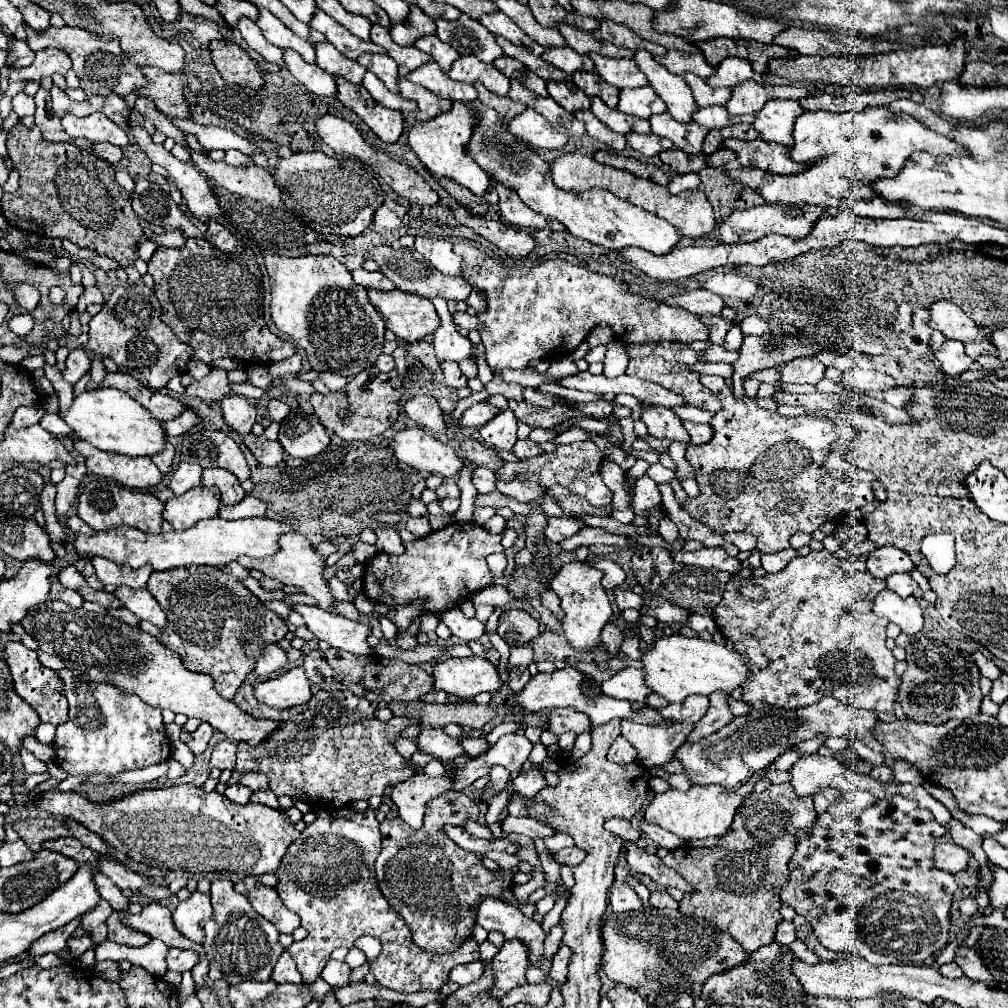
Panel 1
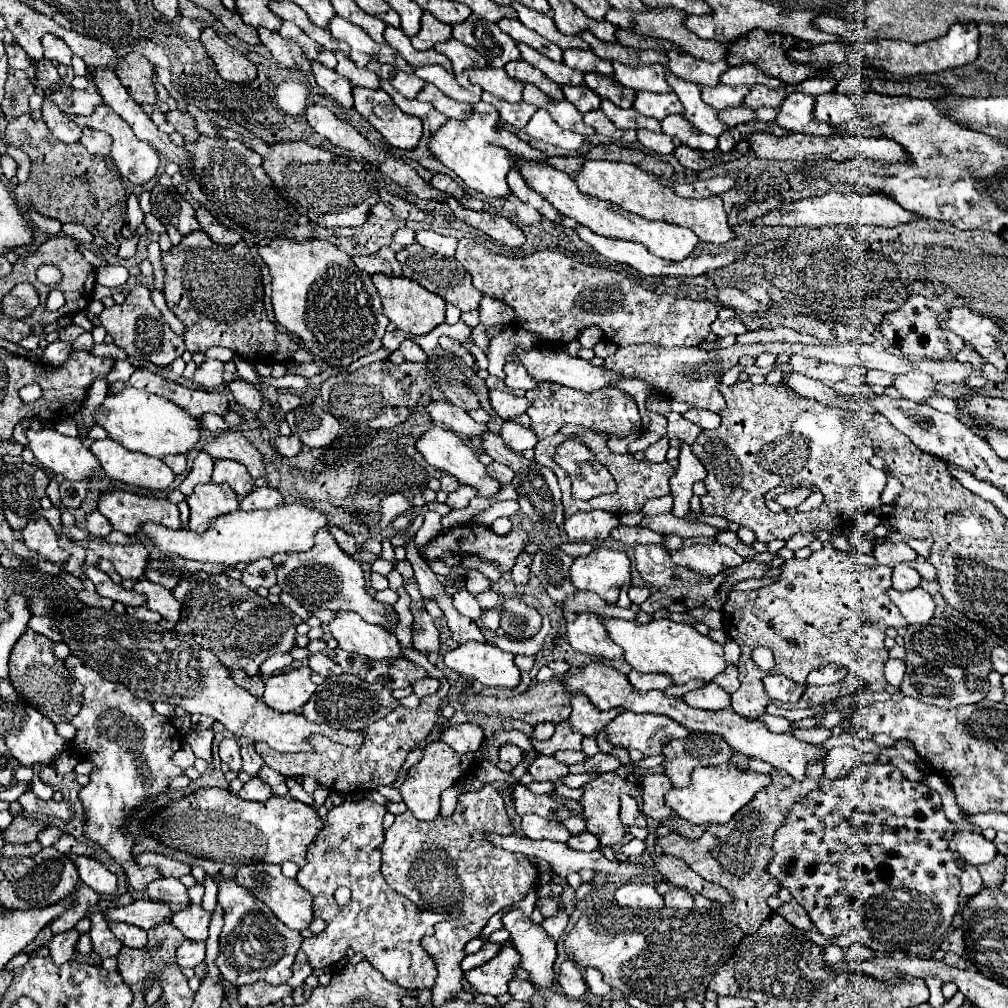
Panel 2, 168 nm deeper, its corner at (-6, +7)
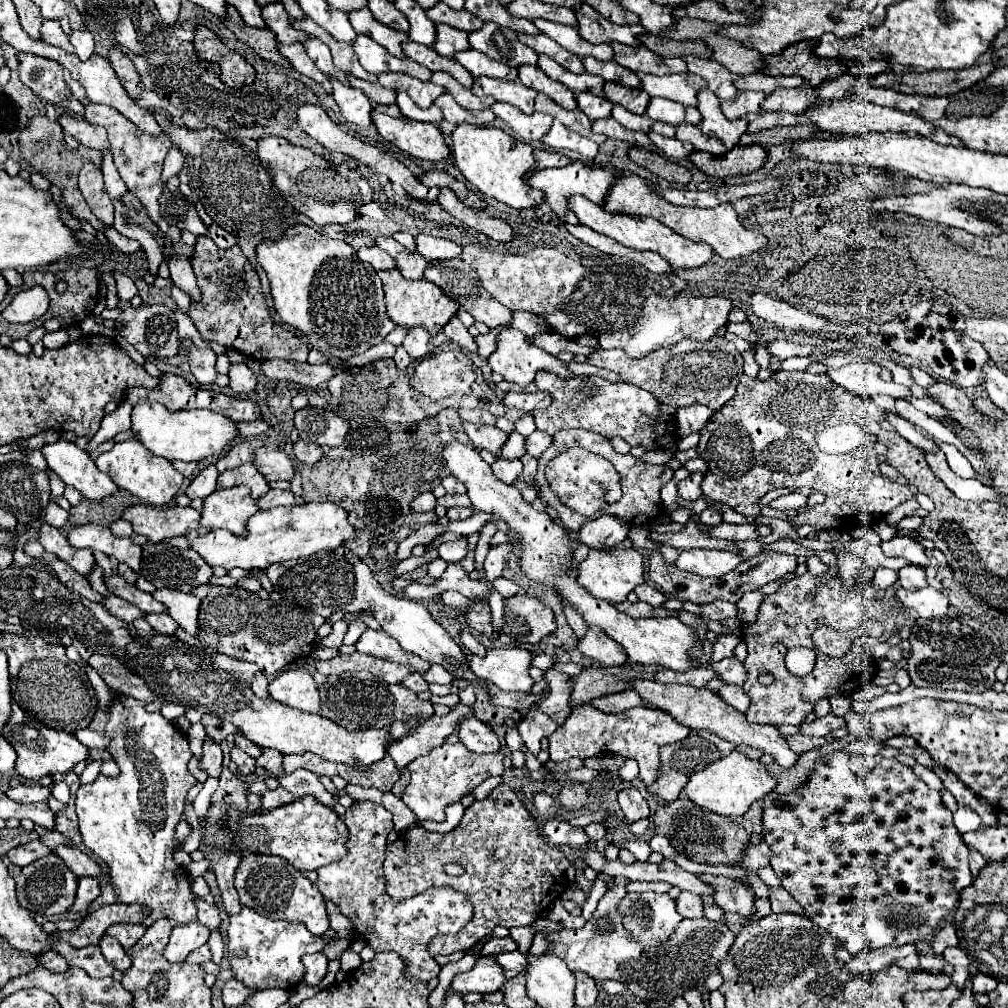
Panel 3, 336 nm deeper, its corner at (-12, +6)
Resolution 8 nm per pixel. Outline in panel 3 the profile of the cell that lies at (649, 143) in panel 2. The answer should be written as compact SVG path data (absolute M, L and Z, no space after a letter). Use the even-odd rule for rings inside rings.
M649 133L649 139L671 159L685 159L695 151L693 145L689 145L689 143L683 143L679 139L669 139L669 137L663 137L657 133Z

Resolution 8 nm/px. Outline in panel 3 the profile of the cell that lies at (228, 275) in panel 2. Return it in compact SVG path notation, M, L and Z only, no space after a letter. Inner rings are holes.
M197 237L191 265L203 297L201 303L191 303L189 317L203 339L217 341L219 345L229 349L237 349L243 355L255 357L257 361L267 361L273 357L307 361L309 349L301 341L301 337L273 323L261 291L259 275L237 245L219 249L211 237Z

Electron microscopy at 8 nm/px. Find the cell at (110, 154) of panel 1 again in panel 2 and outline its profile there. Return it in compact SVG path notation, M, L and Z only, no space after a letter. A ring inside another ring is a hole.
M85 128L79 142L91 154L103 154L103 156L109 156L111 154L111 136L107 136L107 132L97 132L97 130Z

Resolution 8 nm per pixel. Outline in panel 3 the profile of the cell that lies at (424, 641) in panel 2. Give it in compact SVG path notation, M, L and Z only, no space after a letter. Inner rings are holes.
M457 705L443 717L433 715L431 719L419 723L419 727L411 729L411 733L407 733L401 741L389 745L389 755L399 767L399 771L403 771L419 755L425 755L431 749L443 745L445 739L457 729L459 719L469 715L471 711L473 711L471 707Z

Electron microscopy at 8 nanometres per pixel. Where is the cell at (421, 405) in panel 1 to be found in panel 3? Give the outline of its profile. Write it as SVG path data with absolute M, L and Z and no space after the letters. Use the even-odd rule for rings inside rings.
M463 423L463 429L477 449L487 449L493 457L501 457L501 447L509 437L505 431L493 425L473 425L473 423Z

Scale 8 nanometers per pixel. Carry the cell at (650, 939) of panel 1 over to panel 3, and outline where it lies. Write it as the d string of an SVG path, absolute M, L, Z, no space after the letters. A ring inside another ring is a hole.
M615 877L615 885L607 889L603 899L599 901L597 911L585 923L585 927L577 931L537 929L535 933L543 933L553 943L557 957L561 957L571 971L583 971L599 983L605 979L623 981L631 987L631 991L639 991L639 999L645 1001L673 1001L687 989L699 987L707 979L711 969L717 967L725 953L731 949L735 941L735 931L731 931L723 921L715 923L707 917L683 919L679 923L679 929L675 929L673 937L663 947L655 949L649 957L645 957L641 945L627 937L621 915L617 913L617 903L625 895L627 883L629 879Z

